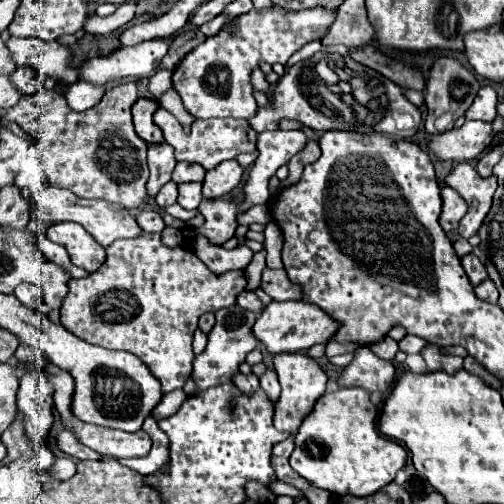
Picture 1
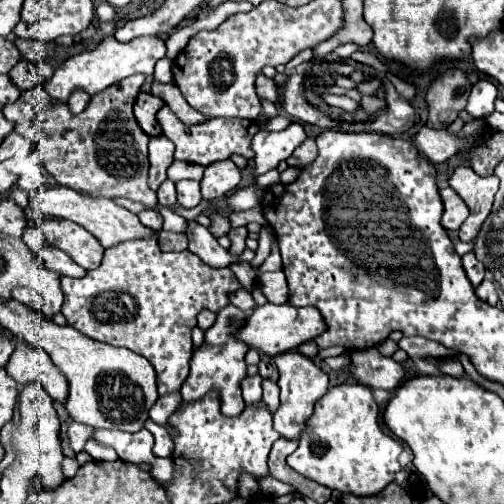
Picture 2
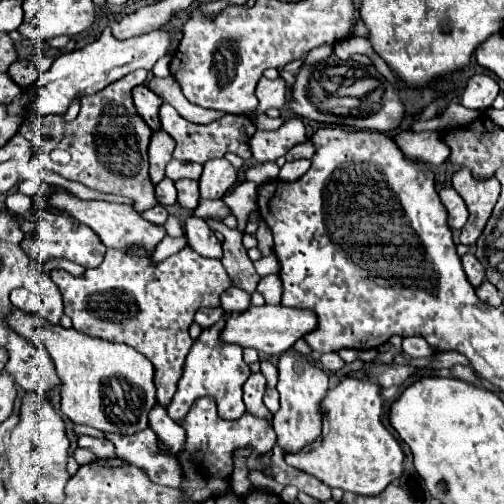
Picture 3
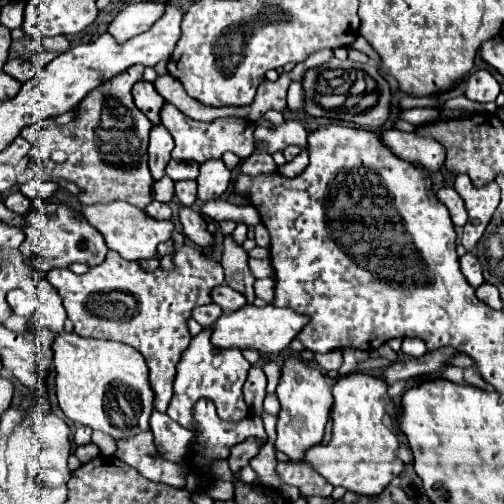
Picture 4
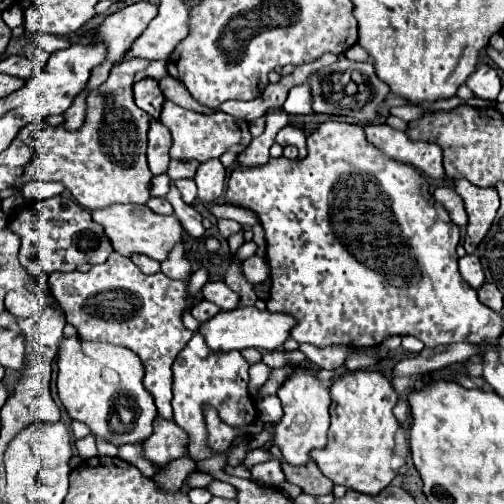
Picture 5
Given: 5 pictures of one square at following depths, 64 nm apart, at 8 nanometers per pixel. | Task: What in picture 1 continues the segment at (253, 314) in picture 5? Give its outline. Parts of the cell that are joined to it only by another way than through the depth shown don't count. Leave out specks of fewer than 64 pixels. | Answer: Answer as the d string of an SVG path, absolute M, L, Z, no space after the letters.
M270 302L254 324L254 336L268 348L268 352L306 352L314 344L328 344L338 332L340 324L322 308L310 302Z

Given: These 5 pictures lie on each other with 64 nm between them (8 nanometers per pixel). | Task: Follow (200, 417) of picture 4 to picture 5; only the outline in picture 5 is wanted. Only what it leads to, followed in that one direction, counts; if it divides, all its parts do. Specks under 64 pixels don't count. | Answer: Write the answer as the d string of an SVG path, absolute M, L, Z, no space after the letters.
M204 406L202 408L204 410L204 422L206 422L206 428L208 428L208 448L212 448L212 450L216 450L216 452L228 452L228 448L230 448L230 444L236 440L236 436L238 438L242 438L242 436L248 436L248 434L260 434L262 430L264 430L264 422L262 420L256 420L254 424L250 424L248 428L242 428L242 430L238 430L238 428L232 428L232 426L228 426L228 424L224 424L220 418L218 418L218 414L216 414L216 410L210 406Z

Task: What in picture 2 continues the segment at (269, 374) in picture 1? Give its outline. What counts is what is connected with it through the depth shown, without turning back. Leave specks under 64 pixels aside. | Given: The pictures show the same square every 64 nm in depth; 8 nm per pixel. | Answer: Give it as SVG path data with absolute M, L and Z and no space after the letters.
M264 378L262 380L262 390L264 390L264 402L268 404L268 408L270 408L270 412L276 412L276 408L278 408L278 384L274 382L274 380L270 380L270 378Z

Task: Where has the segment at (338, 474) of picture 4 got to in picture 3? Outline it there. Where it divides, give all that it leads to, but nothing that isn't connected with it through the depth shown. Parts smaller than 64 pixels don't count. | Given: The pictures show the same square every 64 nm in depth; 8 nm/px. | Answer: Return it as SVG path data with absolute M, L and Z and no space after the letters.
M344 378L320 404L324 420L322 434L296 454L286 454L286 462L296 470L312 474L330 488L354 494L380 494L402 474L404 454L398 440L382 424L380 386L368 380Z

